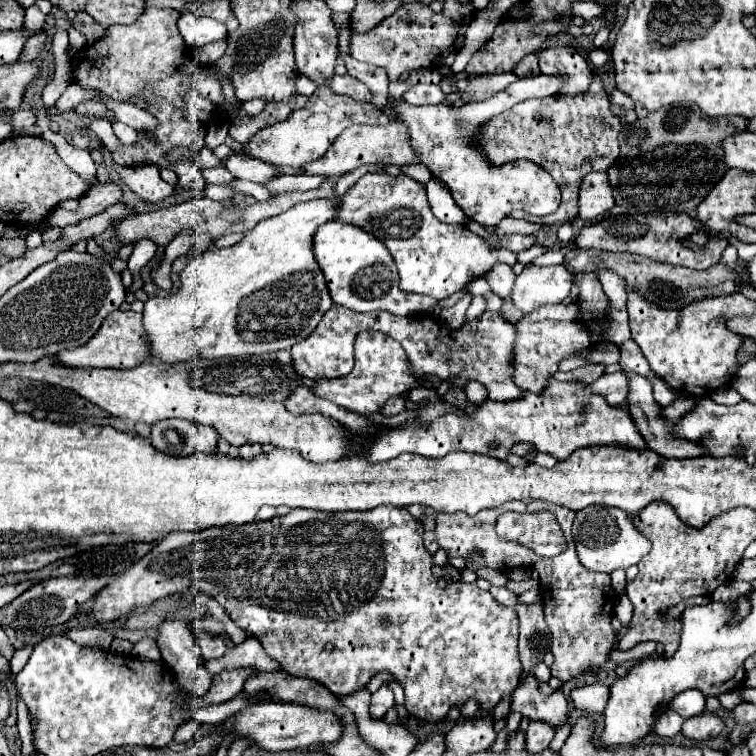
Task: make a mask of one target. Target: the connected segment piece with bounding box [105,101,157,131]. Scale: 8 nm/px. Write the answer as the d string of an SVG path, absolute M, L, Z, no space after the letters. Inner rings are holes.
M105 101L113 113L117 115L117 119L137 131L151 131L155 129L155 117L151 113L147 113L145 109L139 109L131 103L121 103L121 101Z

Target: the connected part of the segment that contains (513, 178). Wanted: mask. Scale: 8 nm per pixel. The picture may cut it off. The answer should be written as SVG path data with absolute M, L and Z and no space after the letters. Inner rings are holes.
M537 75L531 79L517 79L505 91L495 93L485 101L467 103L461 109L453 109L445 103L425 107L401 103L397 105L397 113L409 127L411 145L421 155L421 163L433 173L433 177L441 179L449 187L453 199L463 209L463 213L483 227L495 227L511 211L517 209L523 209L529 215L537 217L553 213L561 203L561 191L553 177L533 161L518 160L504 165L489 165L489 161L485 161L485 157L477 153L473 141L485 125L485 121L489 121L493 115L511 109L515 103L521 103L523 99L555 95L561 83L563 81L559 77Z

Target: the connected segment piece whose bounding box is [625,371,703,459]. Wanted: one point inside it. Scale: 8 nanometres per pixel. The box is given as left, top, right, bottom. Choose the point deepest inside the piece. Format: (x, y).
(646, 411)

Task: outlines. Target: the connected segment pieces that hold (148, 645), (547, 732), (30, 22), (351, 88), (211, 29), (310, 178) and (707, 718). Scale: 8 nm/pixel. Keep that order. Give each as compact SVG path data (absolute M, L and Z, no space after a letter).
M141 639L133 645L133 651L131 651L135 657L139 659L145 659L145 661L159 661L161 659L161 653L159 653L159 647L155 643L155 639Z
M533 719L527 727L527 749L529 749L529 753L541 753L543 749L547 749L555 731L557 729L553 725L549 725L547 721Z
M31 5L31 7L27 9L27 13L25 13L25 27L33 29L33 31L41 31L43 25L45 25L45 17L47 17L47 15L41 13L37 5Z
M333 75L327 85L329 85L329 89L333 93L357 97L357 101L369 101L371 99L371 93L369 93L367 85L363 85L361 81L353 79L351 75Z
M183 13L179 19L179 33L183 35L189 47L203 47L211 41L219 41L227 37L227 27L221 21L213 21L209 17L197 17L193 13Z
M281 175L277 181L265 185L269 191L287 193L287 191L309 191L319 187L325 181L323 175Z
M713 713L695 715L683 723L685 737L693 739L693 741L705 741L705 739L717 737L717 735L721 735L723 729L725 729L725 721Z

